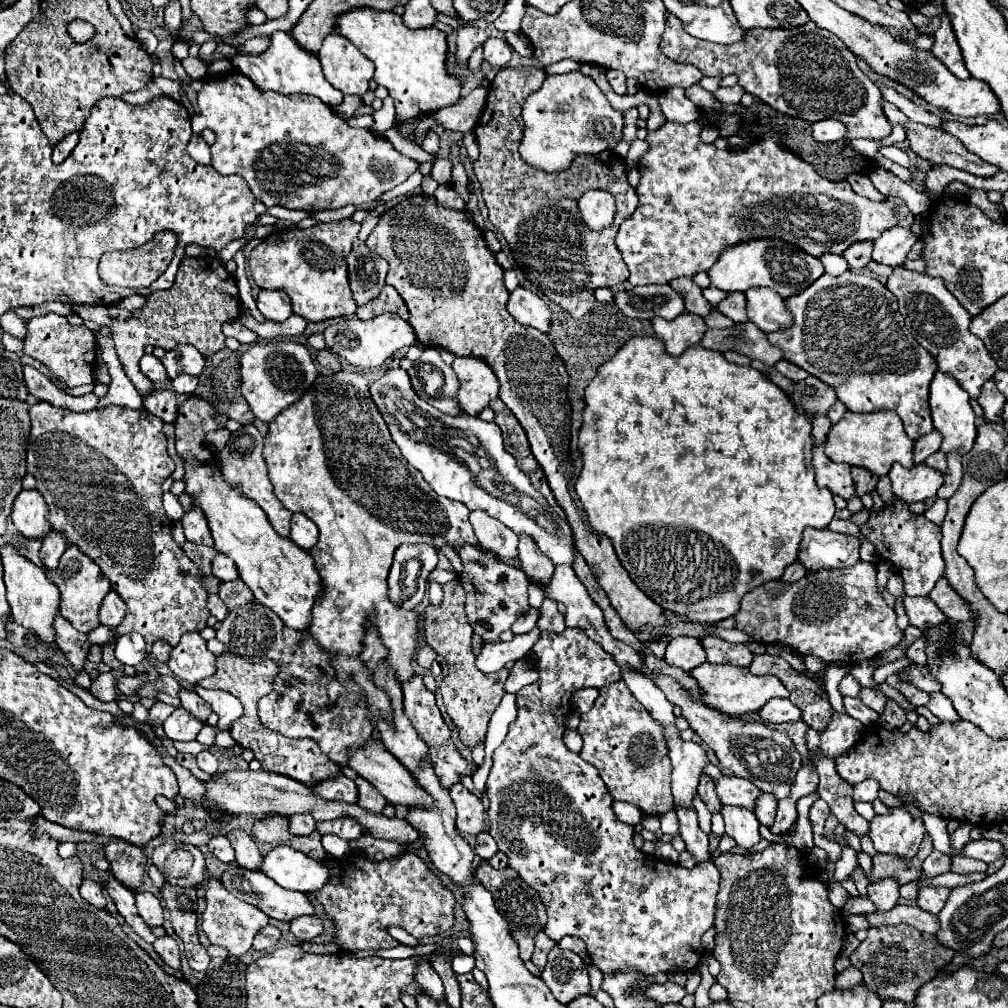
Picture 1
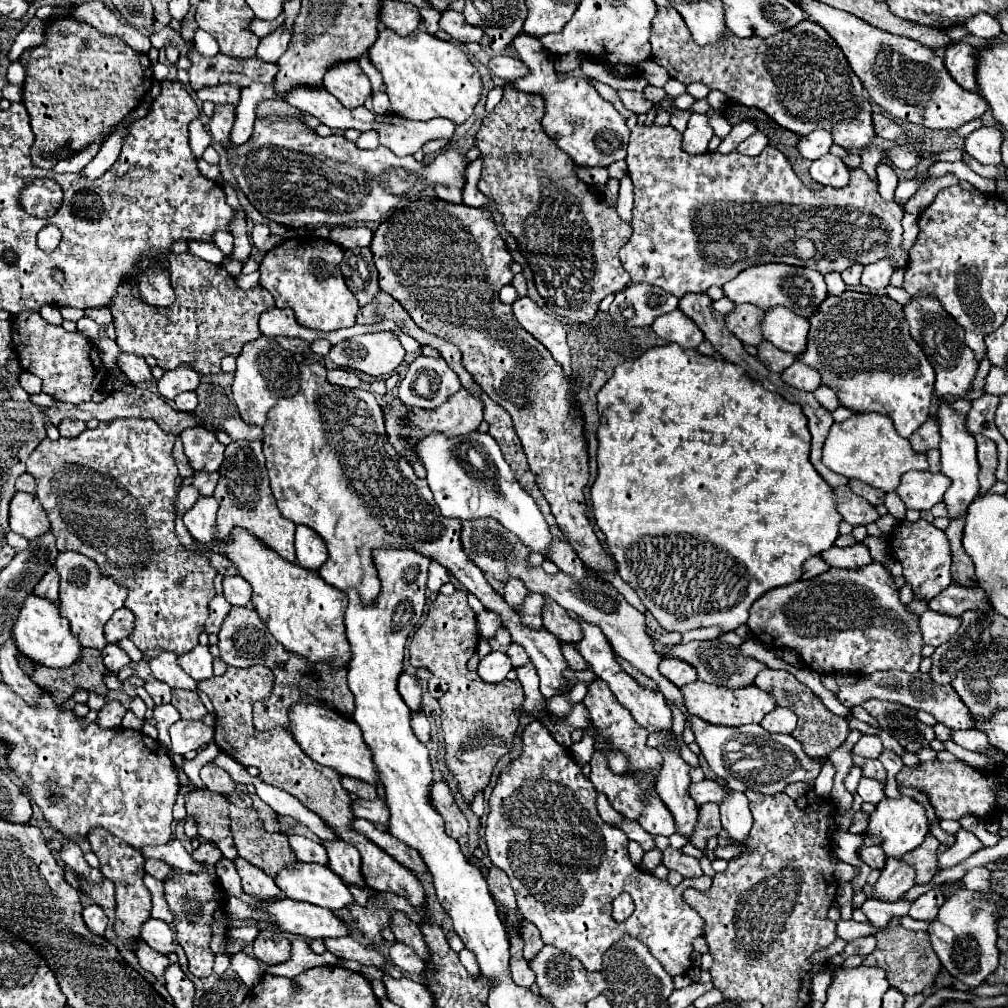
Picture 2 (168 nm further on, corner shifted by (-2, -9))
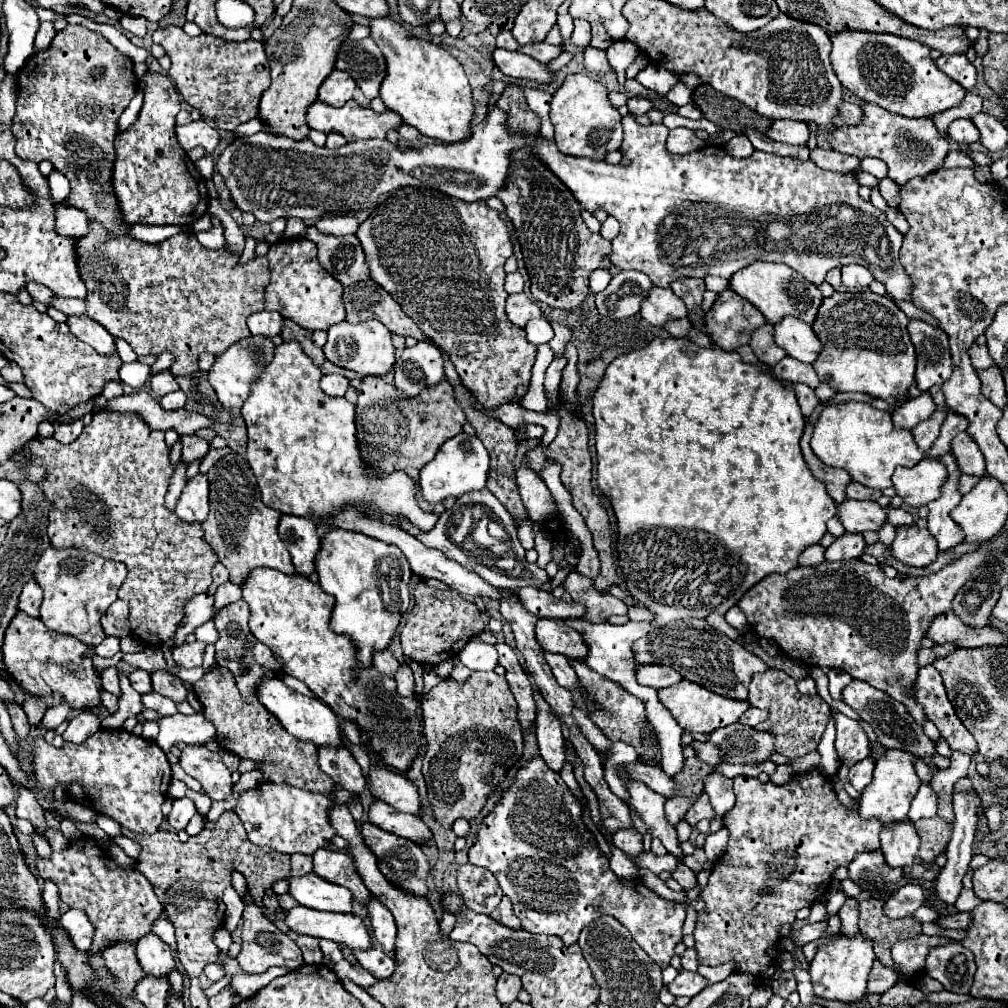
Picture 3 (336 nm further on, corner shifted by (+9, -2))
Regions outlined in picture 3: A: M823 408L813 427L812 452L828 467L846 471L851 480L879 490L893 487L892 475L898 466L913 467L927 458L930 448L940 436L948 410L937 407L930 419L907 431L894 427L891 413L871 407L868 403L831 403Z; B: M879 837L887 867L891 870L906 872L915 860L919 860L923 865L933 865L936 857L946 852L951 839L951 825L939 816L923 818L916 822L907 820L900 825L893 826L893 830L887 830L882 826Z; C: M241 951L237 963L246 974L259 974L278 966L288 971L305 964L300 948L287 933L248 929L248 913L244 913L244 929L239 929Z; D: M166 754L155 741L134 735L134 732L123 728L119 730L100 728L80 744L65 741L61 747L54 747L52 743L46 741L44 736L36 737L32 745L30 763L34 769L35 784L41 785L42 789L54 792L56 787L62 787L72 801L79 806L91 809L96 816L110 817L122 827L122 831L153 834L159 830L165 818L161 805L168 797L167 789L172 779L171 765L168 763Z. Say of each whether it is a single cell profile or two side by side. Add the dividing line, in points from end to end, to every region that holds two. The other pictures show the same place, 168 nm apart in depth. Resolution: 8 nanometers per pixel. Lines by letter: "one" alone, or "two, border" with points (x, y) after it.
A: two, border (911, 431), (913, 440), (924, 458)
B: two, border (913, 822), (913, 828), (918, 837), (917, 859)
C: one
D: one

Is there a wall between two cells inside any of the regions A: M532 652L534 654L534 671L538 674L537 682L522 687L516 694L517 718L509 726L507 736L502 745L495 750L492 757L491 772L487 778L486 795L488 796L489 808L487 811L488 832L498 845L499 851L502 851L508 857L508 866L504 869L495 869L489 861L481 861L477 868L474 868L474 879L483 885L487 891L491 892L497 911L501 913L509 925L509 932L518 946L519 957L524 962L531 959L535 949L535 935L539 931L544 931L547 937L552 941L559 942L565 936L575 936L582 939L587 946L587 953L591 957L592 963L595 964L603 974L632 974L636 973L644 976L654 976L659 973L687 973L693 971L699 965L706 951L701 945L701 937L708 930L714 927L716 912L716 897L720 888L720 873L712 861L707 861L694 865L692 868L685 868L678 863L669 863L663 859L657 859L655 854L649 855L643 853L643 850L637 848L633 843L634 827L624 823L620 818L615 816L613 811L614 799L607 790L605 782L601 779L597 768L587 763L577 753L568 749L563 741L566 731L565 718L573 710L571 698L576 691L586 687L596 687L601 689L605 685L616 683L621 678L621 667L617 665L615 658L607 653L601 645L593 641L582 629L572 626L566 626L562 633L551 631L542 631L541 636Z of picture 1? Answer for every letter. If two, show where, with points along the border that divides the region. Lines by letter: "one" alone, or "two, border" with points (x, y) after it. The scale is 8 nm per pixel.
A: two, border (507, 866), (510, 866), (539, 894), (547, 917), (543, 926), (544, 930)

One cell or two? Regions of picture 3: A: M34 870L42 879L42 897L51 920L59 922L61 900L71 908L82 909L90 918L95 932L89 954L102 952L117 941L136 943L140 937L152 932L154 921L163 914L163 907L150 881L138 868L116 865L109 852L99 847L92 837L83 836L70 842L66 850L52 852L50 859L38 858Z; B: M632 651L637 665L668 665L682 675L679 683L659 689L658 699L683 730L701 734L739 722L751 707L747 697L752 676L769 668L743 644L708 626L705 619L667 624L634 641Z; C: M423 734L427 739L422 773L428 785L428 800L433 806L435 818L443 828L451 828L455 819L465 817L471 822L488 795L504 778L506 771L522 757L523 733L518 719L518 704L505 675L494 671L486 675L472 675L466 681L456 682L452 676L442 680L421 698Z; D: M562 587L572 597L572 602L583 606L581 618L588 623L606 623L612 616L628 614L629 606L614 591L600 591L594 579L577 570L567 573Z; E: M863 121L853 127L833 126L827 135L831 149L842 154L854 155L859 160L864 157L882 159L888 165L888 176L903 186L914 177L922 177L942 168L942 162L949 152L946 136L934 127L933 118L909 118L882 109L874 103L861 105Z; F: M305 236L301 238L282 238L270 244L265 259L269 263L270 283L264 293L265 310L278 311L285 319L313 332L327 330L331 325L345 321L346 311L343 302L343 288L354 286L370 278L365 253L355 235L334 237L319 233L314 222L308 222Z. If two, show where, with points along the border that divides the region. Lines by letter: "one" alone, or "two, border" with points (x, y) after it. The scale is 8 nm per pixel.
A: two, border (42, 880), (51, 879), (58, 887), (61, 899)
B: two, border (682, 678), (686, 678), (725, 696), (746, 700)
C: one
D: one
E: one
F: two, border (304, 237), (307, 237), (316, 246), (317, 260), (321, 266), (343, 287)

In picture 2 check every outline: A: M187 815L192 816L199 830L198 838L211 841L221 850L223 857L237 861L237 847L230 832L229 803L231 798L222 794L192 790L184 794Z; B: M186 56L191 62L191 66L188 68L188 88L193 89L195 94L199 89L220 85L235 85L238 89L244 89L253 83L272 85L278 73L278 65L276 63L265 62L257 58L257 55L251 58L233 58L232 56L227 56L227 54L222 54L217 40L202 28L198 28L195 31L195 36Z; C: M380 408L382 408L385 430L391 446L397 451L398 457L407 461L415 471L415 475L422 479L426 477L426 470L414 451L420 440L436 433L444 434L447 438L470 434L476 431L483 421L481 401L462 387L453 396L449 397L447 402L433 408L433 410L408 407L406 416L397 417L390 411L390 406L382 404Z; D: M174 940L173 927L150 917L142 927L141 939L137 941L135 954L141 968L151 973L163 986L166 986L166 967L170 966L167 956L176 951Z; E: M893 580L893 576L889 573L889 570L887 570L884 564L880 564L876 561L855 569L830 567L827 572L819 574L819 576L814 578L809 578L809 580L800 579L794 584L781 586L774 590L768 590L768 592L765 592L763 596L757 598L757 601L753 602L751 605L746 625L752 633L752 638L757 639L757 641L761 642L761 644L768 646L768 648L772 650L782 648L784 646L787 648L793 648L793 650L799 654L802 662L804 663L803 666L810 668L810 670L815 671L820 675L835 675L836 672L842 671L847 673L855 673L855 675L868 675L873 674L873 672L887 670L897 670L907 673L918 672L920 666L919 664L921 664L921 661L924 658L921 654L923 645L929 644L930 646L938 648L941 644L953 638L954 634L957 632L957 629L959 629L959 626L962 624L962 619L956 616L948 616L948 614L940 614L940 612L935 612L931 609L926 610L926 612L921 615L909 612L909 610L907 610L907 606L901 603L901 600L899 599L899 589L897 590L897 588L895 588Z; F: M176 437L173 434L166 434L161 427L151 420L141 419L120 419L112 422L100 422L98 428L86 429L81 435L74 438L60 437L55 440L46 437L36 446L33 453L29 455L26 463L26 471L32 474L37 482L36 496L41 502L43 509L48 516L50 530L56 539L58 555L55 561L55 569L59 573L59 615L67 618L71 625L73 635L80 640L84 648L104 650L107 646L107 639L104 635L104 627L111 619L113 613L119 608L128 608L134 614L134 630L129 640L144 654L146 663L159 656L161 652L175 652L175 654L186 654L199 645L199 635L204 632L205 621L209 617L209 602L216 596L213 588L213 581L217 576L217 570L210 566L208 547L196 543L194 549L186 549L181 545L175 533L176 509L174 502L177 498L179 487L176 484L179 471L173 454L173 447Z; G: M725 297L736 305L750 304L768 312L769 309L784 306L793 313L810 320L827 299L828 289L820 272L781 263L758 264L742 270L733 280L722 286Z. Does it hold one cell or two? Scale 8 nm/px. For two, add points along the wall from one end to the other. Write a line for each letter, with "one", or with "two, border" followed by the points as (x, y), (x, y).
A: one
B: two, border (191, 45), (206, 56), (215, 55), (220, 51)
C: one
D: two, border (141, 939), (152, 949), (166, 957)
E: two, border (920, 615), (919, 628), (924, 643)
F: two, border (58, 552), (70, 550), (86, 555), (105, 575), (119, 581), (127, 589), (124, 606)
G: one

